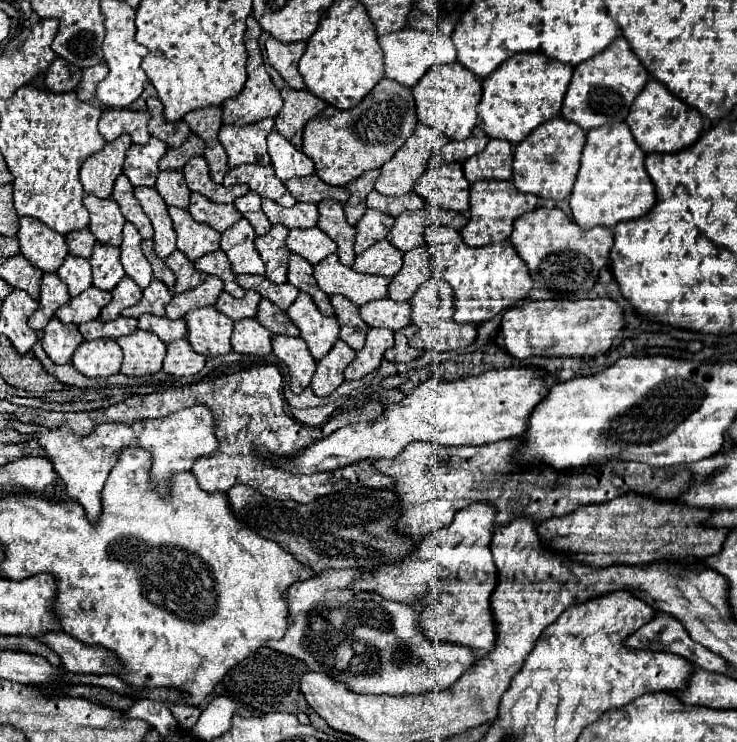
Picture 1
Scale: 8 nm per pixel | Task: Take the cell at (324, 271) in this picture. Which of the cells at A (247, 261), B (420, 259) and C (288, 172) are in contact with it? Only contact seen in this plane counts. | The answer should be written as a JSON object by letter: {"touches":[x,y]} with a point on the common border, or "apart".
{"A":"apart","B":{"touches":[388,287]},"C":"apart"}

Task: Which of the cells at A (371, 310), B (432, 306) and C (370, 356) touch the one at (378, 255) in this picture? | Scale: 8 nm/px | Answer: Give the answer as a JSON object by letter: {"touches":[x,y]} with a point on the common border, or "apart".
{"A":"apart","B":"apart","C":"apart"}

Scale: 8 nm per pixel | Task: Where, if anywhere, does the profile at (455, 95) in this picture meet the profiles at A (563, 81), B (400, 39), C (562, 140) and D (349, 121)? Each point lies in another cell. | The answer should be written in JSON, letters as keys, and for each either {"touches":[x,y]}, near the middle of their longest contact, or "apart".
{"A":{"touches":[479,101]},"B":{"touches":[430,69]},"C":"apart","D":{"touches":[415,105]}}

